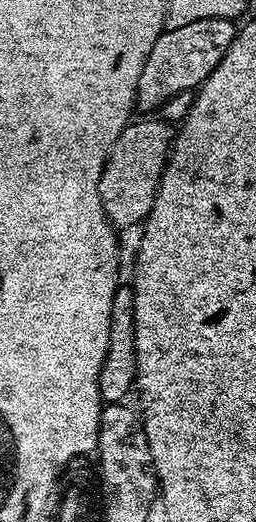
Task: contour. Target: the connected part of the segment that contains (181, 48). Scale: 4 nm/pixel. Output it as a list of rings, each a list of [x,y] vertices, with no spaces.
[[[231,17],[197,19],[197,23],[188,23],[186,27],[164,31],[157,43],[153,43],[153,51],[149,51],[145,67],[141,67],[141,79],[137,83],[135,96],[138,112],[143,112],[140,113],[143,115],[154,114],[175,95],[198,90],[204,79],[217,67],[217,63],[221,63],[236,32],[237,25]]]

